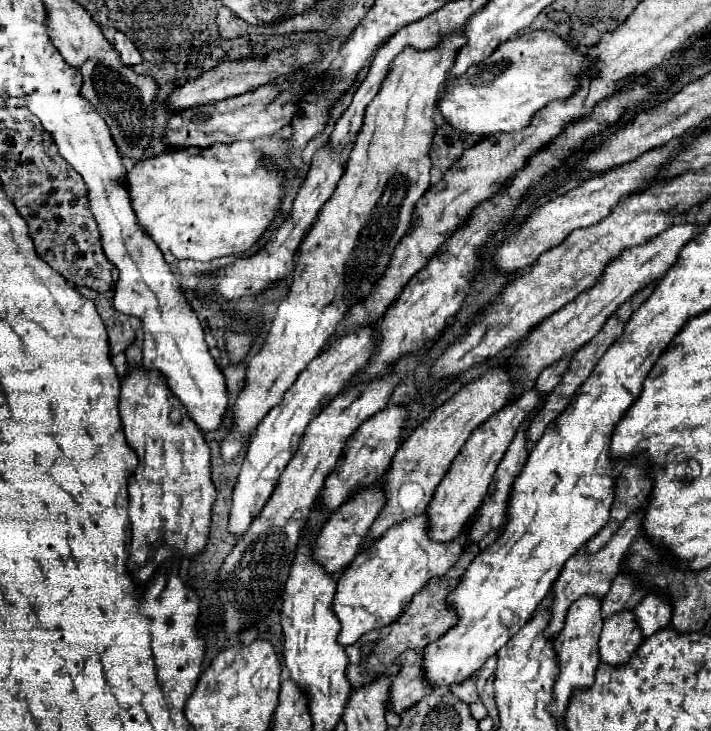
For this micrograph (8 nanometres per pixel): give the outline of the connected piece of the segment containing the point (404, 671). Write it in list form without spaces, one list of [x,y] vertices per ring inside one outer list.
[[[408,649],[396,659],[400,671],[392,679],[386,705],[390,705],[390,709],[396,711],[398,715],[410,709],[416,701],[420,701],[428,693],[420,663],[422,663],[422,651],[416,649]]]

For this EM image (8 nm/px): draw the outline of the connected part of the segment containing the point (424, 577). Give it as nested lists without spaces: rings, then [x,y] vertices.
[[[424,515],[412,517],[386,531],[364,553],[358,553],[338,579],[332,603],[332,611],[342,625],[338,643],[344,647],[354,645],[364,633],[396,621],[404,613],[404,607],[408,607],[412,595],[432,577],[444,575],[458,561],[462,549],[464,535],[460,535],[456,543],[432,543],[424,535]]]

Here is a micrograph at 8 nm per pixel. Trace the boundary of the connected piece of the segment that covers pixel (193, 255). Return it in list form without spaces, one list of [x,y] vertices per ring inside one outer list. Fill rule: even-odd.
[[[240,141],[232,145],[216,143],[208,149],[194,147],[184,151],[166,151],[162,155],[138,161],[130,171],[126,171],[124,177],[138,225],[162,253],[172,253],[176,259],[210,261],[224,255],[244,253],[272,223],[286,187],[286,179],[280,171],[268,171],[258,165],[256,159],[258,151],[252,143]]]

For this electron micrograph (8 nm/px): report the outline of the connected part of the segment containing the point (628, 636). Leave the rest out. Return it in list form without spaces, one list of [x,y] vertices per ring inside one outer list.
[[[624,611],[624,615],[612,615],[612,619],[604,621],[598,649],[600,661],[612,667],[628,663],[632,653],[642,643],[640,629],[636,629],[634,613]]]

